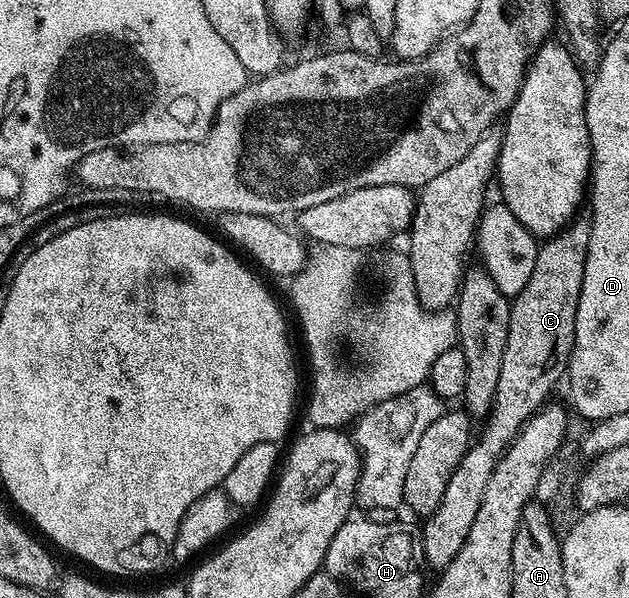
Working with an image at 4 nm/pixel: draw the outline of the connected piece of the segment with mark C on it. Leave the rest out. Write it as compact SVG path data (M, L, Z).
M574 219L569 222L568 225L565 226L565 228L559 230L558 233L556 233L553 237L546 237L544 240L540 242L539 248L537 250L537 254L535 255L535 271L531 271L531 279L527 279L527 287L523 287L523 291L519 291L519 295L515 298L512 298L510 307L509 307L509 326L507 327L507 347L503 347L503 367L499 371L499 387L495 387L495 399L493 400L493 406L491 407L491 411L489 412L489 416L484 418L483 425L485 425L485 430L482 431L481 434L476 434L475 440L470 444L469 450L465 452L463 455L463 459L459 463L459 467L455 467L455 475L451 475L451 480L447 483L447 491L443 491L443 499L439 503L439 507L435 507L435 511L430 517L424 518L423 524L425 525L423 527L420 526L419 532L421 534L421 542L423 543L423 551L425 552L425 559L426 562L430 566L433 565L435 567L434 570L440 571L445 568L445 566L449 565L451 563L451 559L455 559L455 555L459 555L459 547L463 547L463 543L467 539L467 531L471 531L471 523L475 523L475 515L479 512L479 503L483 503L483 491L487 491L487 482L491 480L491 471L496 467L497 460L502 457L502 455L505 453L505 450L509 448L510 445L513 444L513 441L517 438L517 434L520 433L521 428L525 426L526 421L529 420L530 417L533 416L534 413L537 412L538 409L542 408L550 400L549 392L552 391L553 388L556 387L557 384L562 384L563 378L566 376L567 370L569 368L569 360L571 359L571 351L573 350L573 344L575 343L575 311L579 307L579 291L583 287L583 271L585 270L585 264L587 263L587 243L591 239L591 227L589 226L588 220L585 219Z

